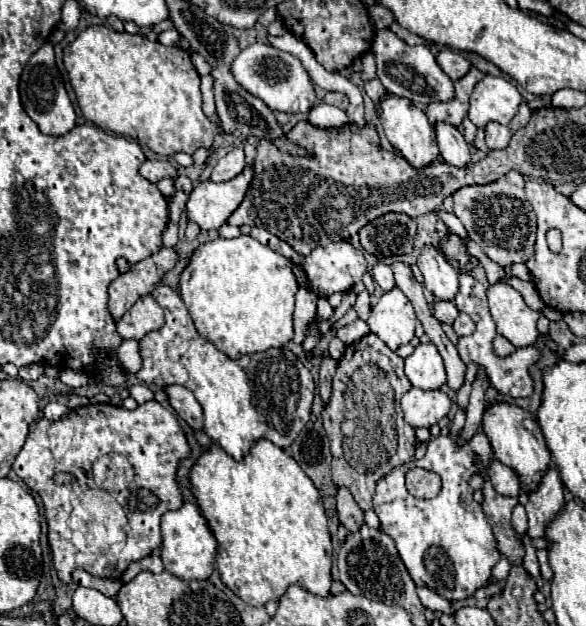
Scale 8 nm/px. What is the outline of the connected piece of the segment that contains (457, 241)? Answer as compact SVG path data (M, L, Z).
M446 234L444 238L440 238L438 242L438 250L442 252L442 256L452 264L458 264L460 272L470 272L474 270L476 266L476 260L474 256L468 252L468 238L462 238L462 236L456 236L456 234Z

